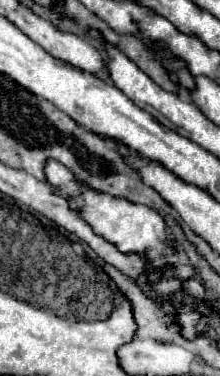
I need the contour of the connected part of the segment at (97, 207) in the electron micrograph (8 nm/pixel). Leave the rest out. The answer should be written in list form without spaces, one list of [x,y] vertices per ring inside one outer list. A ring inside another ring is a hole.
[[[49,160],[49,164],[45,166],[45,174],[47,174],[47,180],[53,186],[53,190],[57,194],[69,198],[71,208],[81,212],[81,216],[85,220],[89,220],[89,224],[93,226],[93,230],[99,236],[113,242],[121,252],[147,252],[151,268],[171,266],[169,270],[165,270],[161,274],[161,282],[149,294],[153,298],[161,298],[161,296],[169,298],[169,300],[179,298],[181,280],[195,276],[195,270],[191,266],[179,266],[177,254],[165,244],[165,220],[163,220],[163,216],[159,212],[155,212],[151,208],[145,208],[145,206],[139,206],[139,204],[129,204],[127,200],[113,198],[109,194],[99,194],[99,192],[87,188],[85,184],[77,182],[75,176],[63,164],[57,164],[55,160]]]

